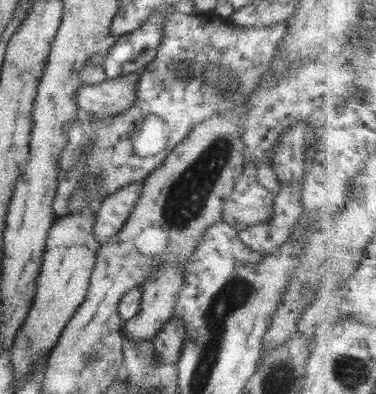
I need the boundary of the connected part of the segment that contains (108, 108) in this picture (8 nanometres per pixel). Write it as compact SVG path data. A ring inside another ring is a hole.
M141 72L78 87L76 105L85 115L112 116L127 111L136 98Z

